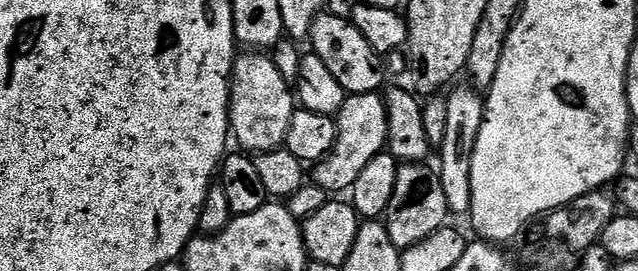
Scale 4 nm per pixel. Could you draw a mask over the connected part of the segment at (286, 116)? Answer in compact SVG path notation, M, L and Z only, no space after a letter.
M247 51L236 56L235 70L231 72L229 129L240 150L258 155L284 148L289 135L289 119L293 119L296 108L297 97L292 86L266 52Z

